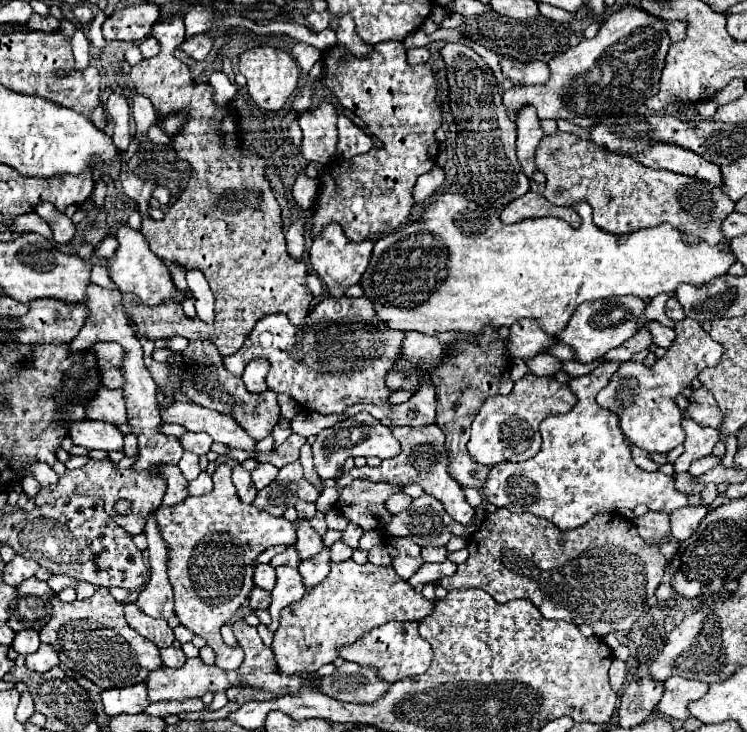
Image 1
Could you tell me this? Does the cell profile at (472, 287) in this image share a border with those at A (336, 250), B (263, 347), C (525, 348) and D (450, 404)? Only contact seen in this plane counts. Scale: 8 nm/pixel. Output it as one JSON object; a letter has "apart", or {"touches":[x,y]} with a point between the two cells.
{"A":{"touches":[368,262]},"B":{"touches":[381,321]},"C":{"touches":[538,325]},"D":{"touches":[485,329]}}

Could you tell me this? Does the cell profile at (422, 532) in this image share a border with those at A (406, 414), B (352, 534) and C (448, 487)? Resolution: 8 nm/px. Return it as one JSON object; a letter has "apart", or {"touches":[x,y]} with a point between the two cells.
{"A":"apart","B":"apart","C":{"touches":[440,503]}}

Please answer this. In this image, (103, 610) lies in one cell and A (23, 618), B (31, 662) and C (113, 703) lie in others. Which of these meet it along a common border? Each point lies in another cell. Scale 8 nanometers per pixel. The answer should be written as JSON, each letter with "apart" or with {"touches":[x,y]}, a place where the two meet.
{"A":{"touches":[50,614]},"B":{"touches":[54,649]},"C":{"touches":[123,687]}}

